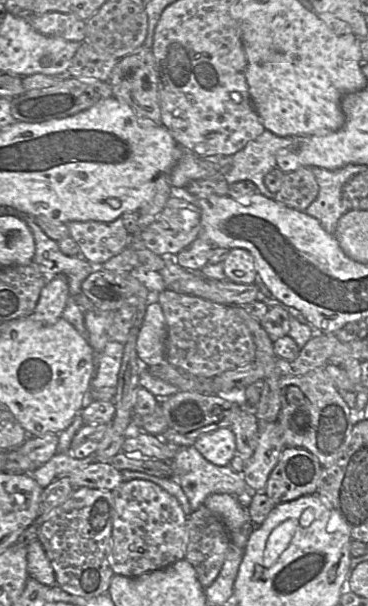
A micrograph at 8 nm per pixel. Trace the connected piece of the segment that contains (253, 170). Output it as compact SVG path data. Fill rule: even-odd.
M265 129L242 150L234 155L218 157L218 160L213 162L221 167L231 165L231 170L225 175L229 185L249 180L258 187L260 194L275 200L276 193L270 192L264 179L270 171L277 167L278 152L290 147L295 139L296 137L278 136Z

